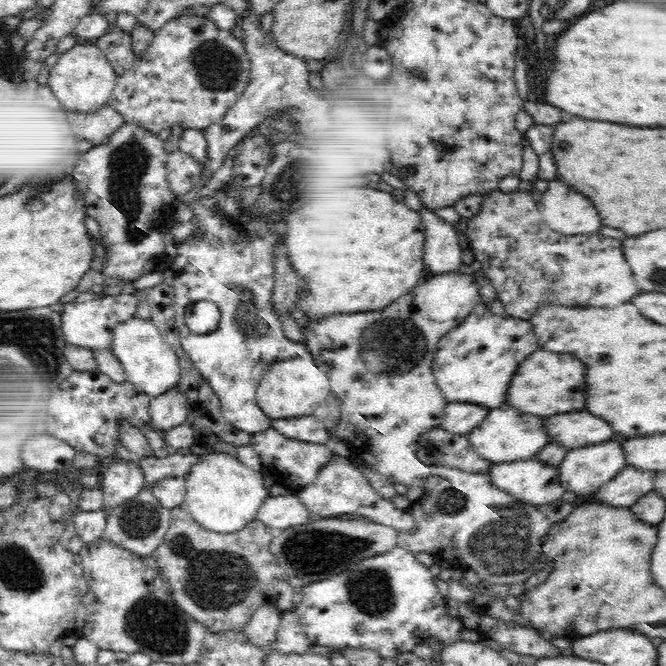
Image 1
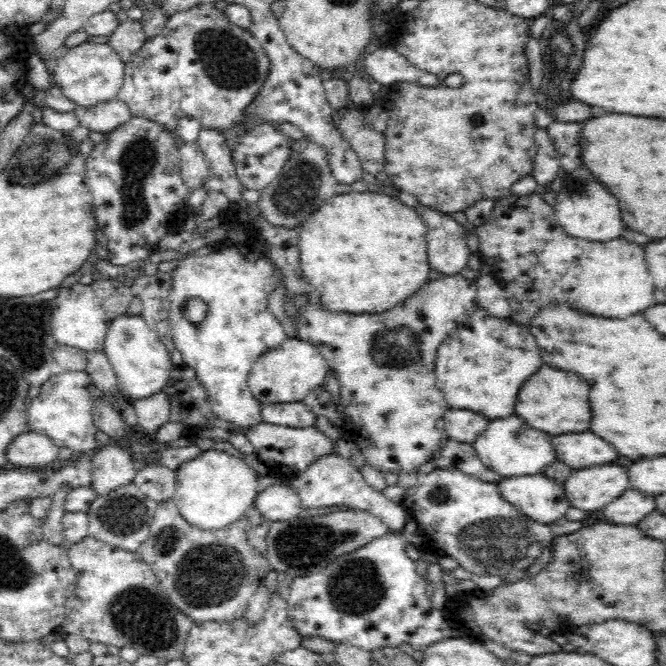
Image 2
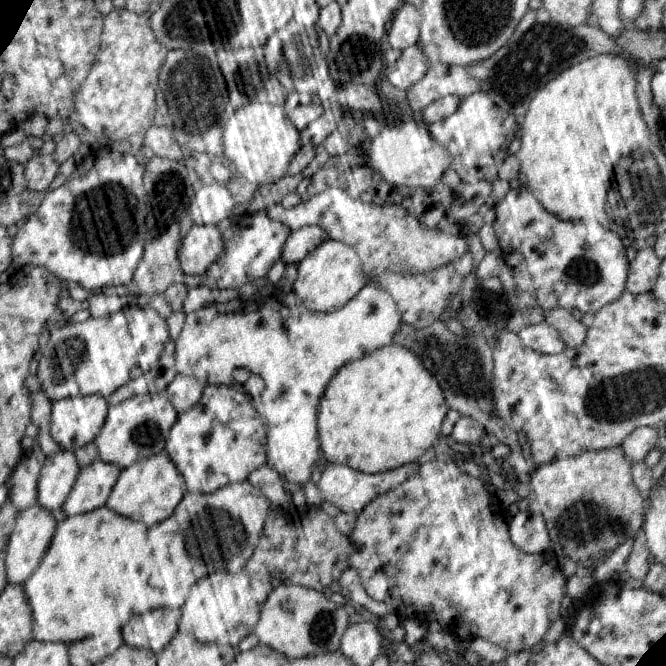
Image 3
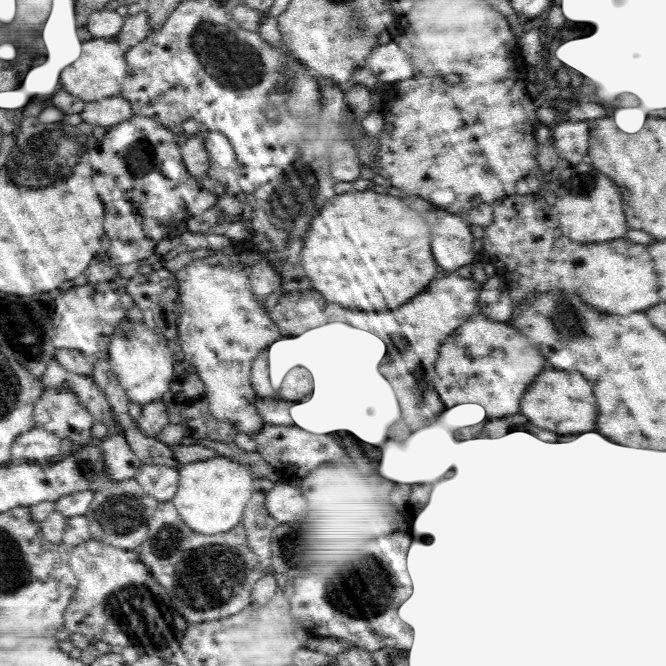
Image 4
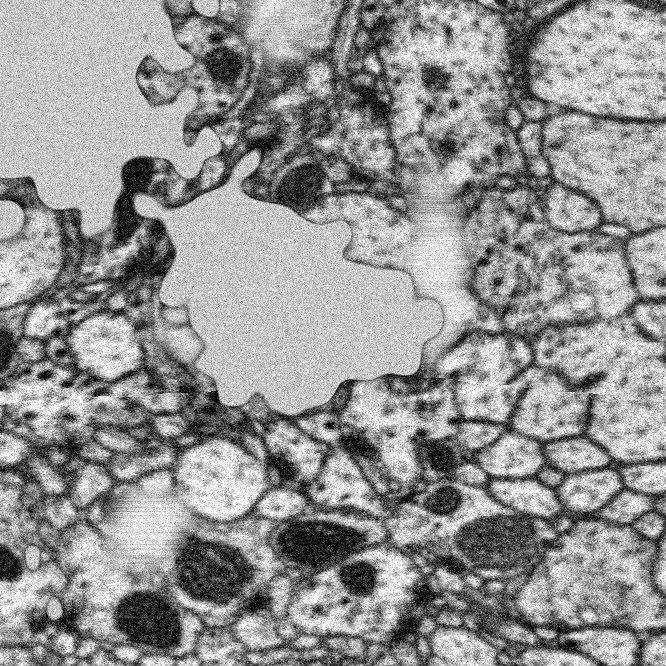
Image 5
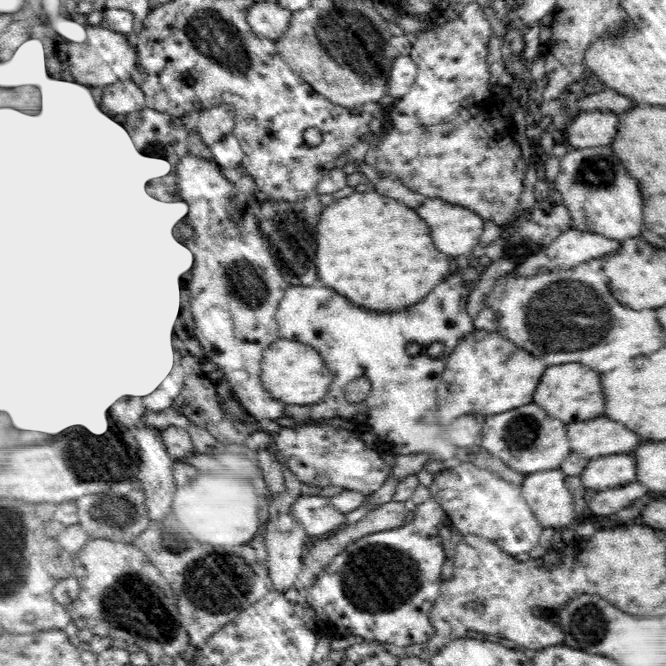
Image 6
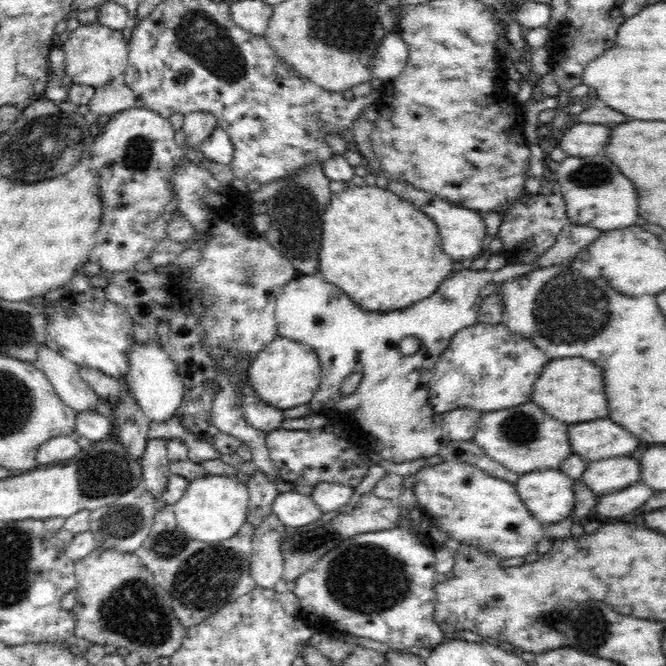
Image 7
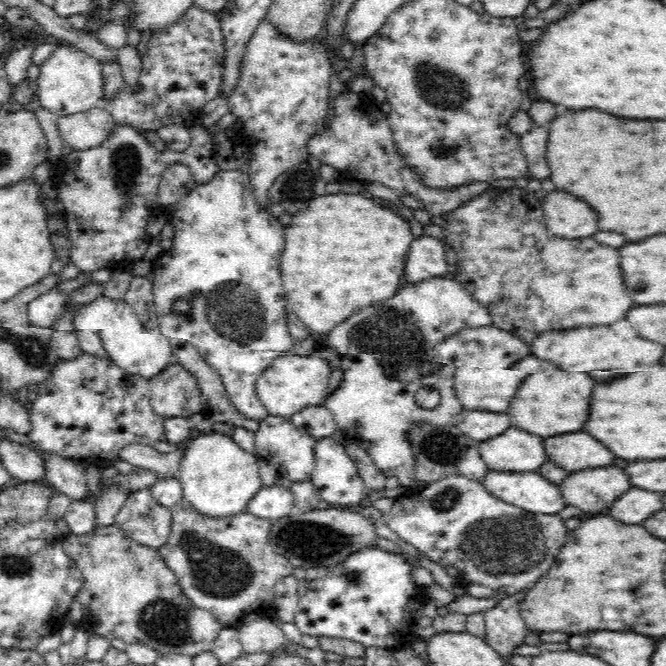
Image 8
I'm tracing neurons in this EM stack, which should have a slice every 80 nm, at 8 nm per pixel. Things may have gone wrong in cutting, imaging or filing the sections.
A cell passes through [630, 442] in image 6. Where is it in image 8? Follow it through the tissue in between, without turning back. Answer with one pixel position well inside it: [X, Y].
[576, 452]

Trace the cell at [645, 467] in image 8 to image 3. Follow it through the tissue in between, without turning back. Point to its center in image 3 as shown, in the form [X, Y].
[32, 532]

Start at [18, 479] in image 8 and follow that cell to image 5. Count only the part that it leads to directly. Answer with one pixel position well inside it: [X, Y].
[0, 449]

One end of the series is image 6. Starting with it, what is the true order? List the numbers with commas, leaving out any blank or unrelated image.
6, 7, 3, 4, 2, 1, 5, 8

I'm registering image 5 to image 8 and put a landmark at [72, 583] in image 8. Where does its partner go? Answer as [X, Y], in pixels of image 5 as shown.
[55, 579]

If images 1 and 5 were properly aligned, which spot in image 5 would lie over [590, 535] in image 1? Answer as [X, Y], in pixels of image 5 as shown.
[595, 548]

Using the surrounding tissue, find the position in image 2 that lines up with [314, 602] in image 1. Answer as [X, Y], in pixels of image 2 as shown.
[300, 596]

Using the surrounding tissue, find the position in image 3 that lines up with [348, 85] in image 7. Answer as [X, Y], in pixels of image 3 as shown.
[527, 489]

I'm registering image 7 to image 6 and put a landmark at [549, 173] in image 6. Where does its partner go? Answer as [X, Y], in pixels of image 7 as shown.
[552, 171]

